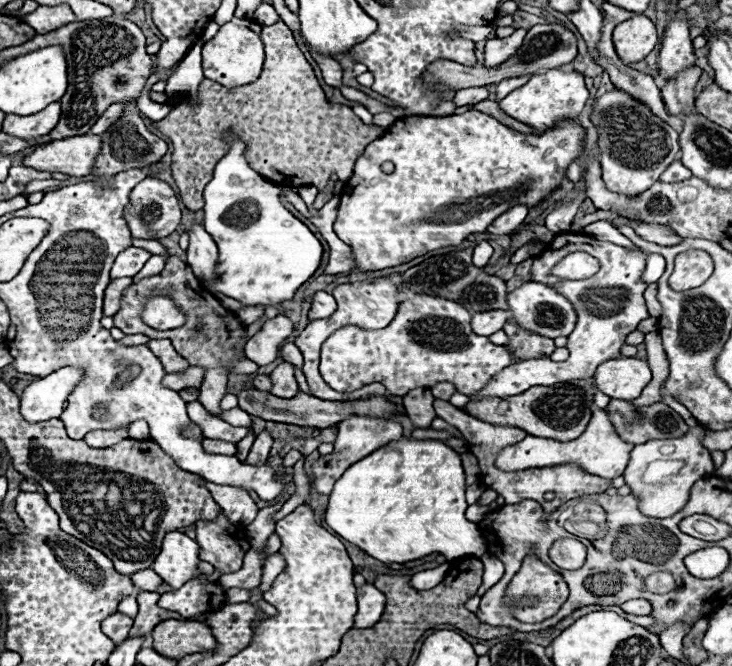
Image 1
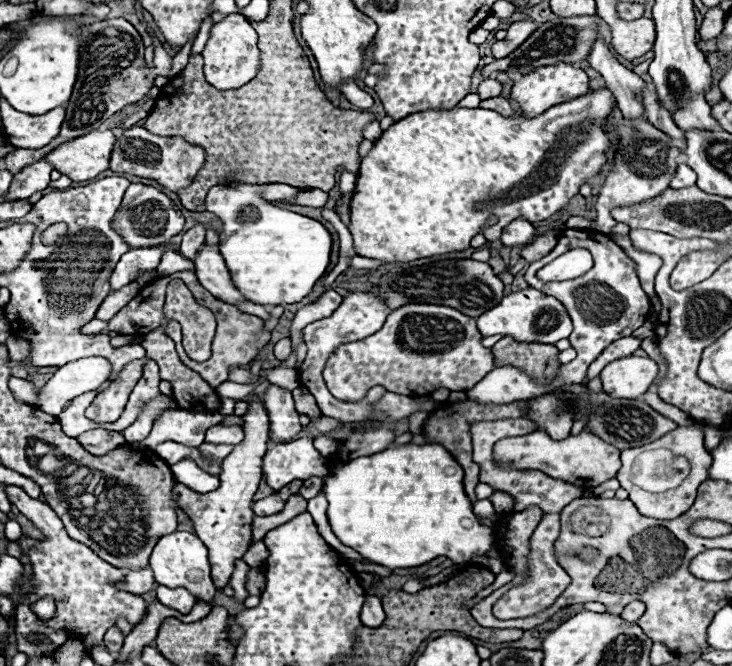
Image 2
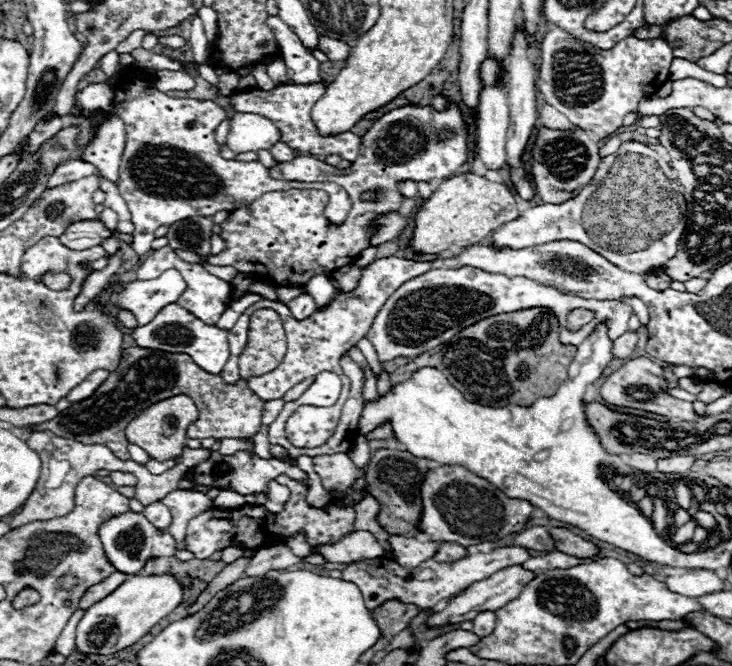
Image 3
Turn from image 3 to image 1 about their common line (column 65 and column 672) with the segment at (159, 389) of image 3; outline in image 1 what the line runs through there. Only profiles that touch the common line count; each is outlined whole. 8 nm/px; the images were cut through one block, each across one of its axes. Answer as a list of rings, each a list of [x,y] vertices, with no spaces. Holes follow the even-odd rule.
[[[610,400],[606,410],[616,434],[634,446],[644,444],[644,440],[676,438],[688,432],[680,414],[662,402],[636,408],[626,400]]]

